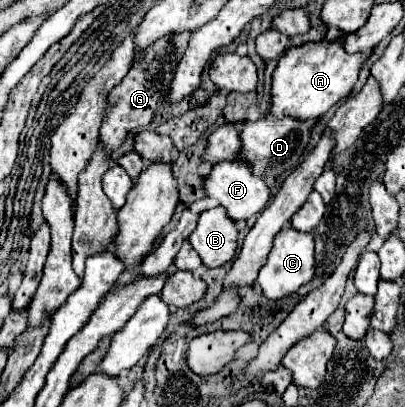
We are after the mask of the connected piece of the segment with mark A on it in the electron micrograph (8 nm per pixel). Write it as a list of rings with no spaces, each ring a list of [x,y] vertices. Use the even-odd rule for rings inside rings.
[[[342,37],[336,43],[316,41],[288,49],[272,73],[268,113],[274,117],[294,117],[300,121],[318,119],[340,99],[350,95],[364,59],[366,57],[360,53],[346,53],[342,47]]]

